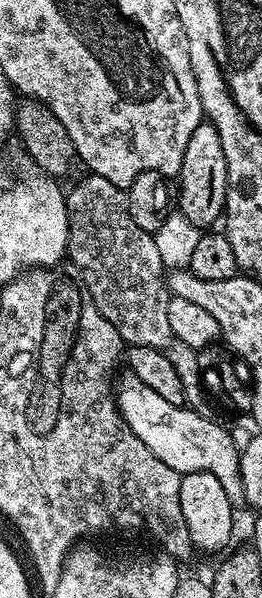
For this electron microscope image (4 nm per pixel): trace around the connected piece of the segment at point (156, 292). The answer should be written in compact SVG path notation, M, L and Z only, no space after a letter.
M86 174L74 189L66 192L66 209L70 235L68 260L78 268L82 285L88 290L88 294L92 294L96 310L100 310L100 314L104 314L104 318L112 322L112 326L116 326L120 338L127 345L152 346L163 350L170 348L174 340L168 326L168 302L171 294L166 287L160 250L156 250L154 233L140 230L140 226L132 222L125 191L108 182L108 178Z

